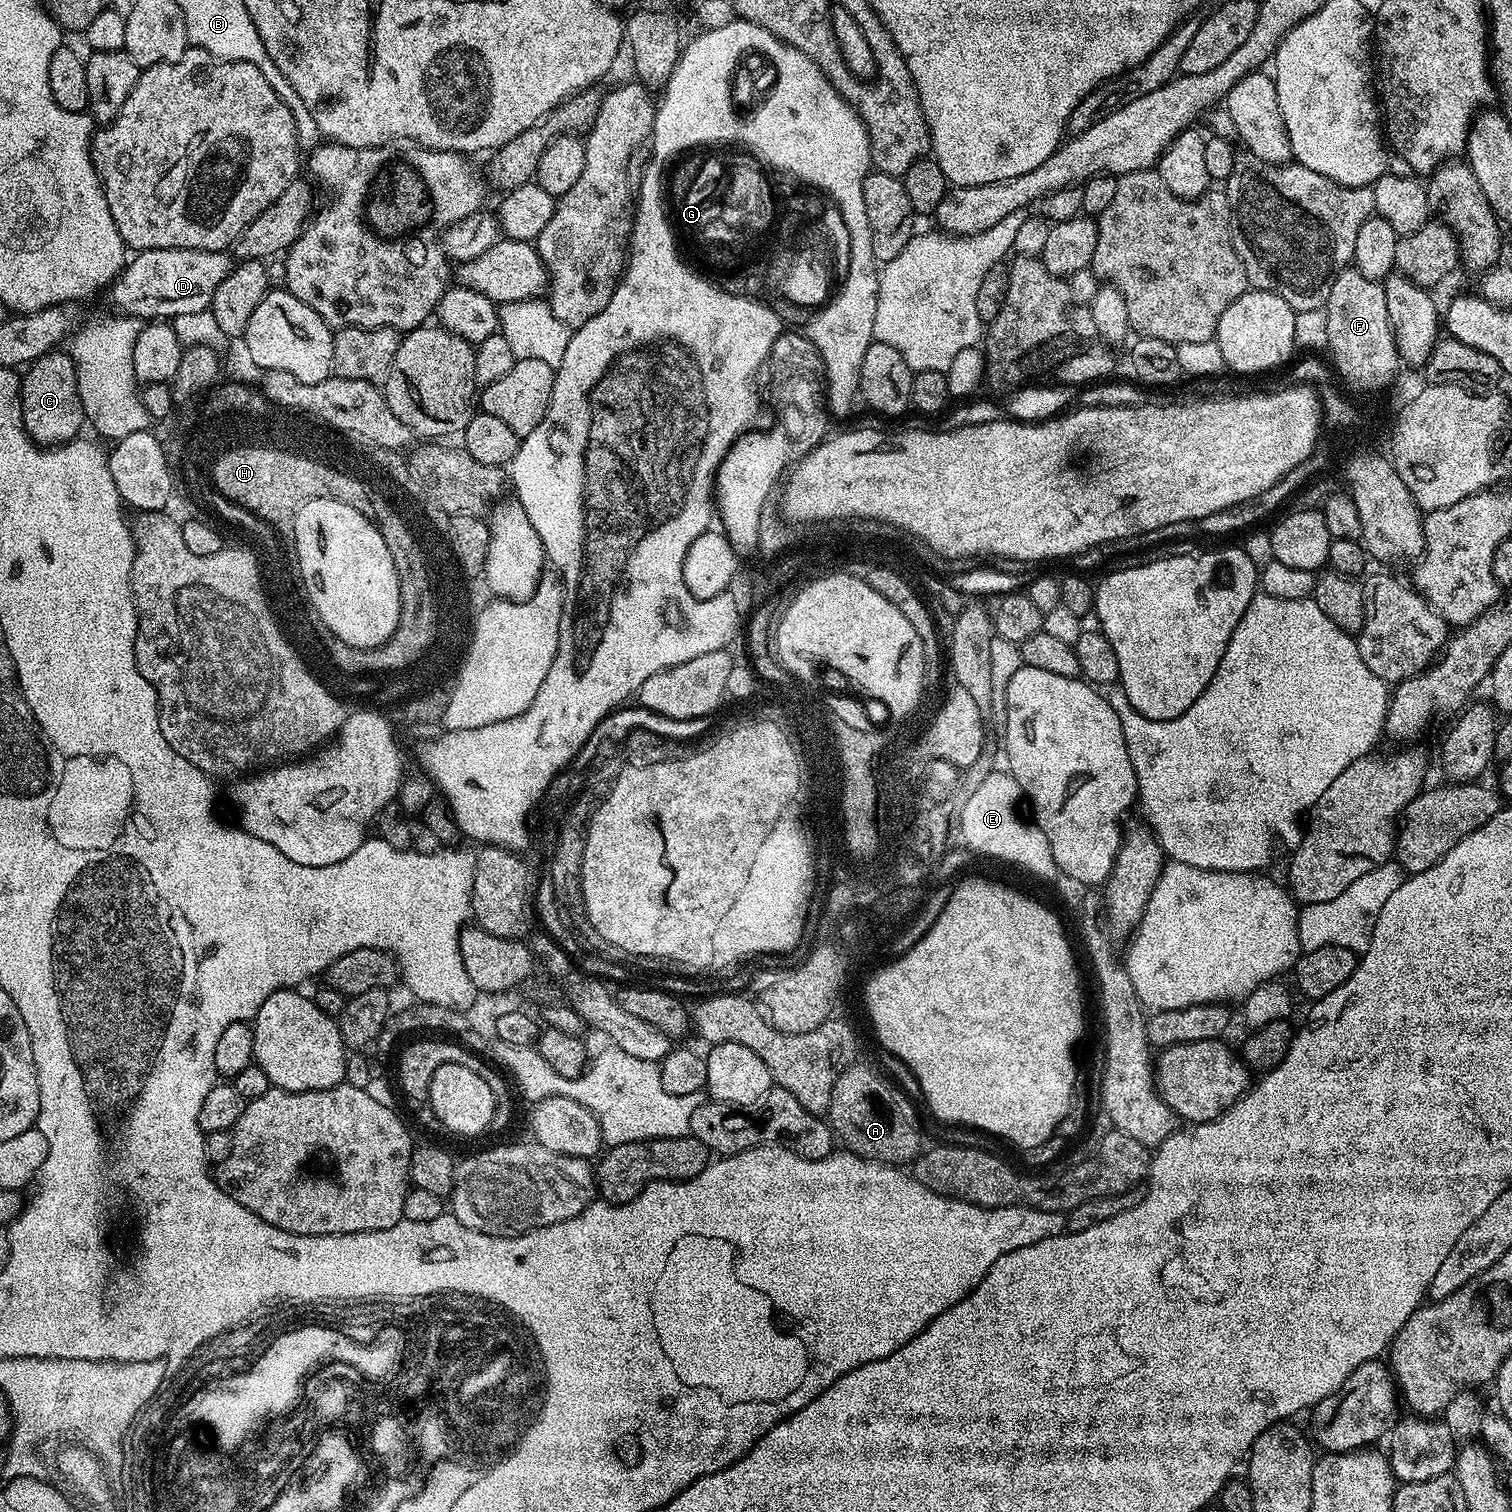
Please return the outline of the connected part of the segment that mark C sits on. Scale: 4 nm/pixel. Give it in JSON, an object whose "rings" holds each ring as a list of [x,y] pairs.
{"rings":[[[53,350],[42,354],[37,360],[32,361],[23,369],[20,382],[20,401],[22,402],[22,422],[24,430],[30,434],[30,438],[41,446],[55,446],[66,444],[81,435],[80,427],[85,427],[84,407],[82,398],[78,394],[78,382],[76,381],[76,363],[67,351]]]}

